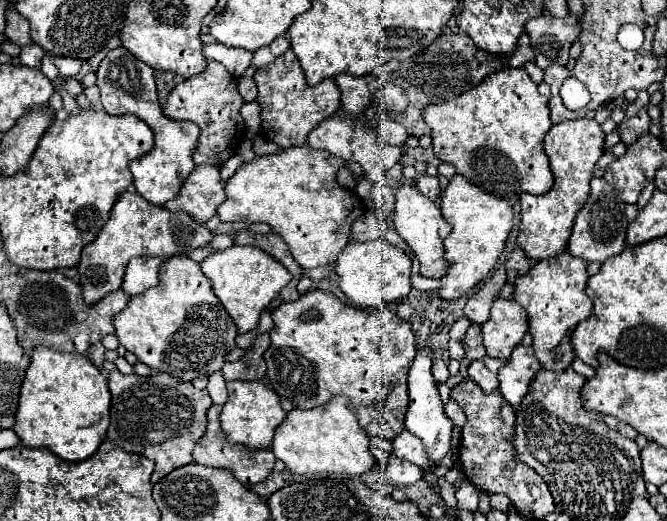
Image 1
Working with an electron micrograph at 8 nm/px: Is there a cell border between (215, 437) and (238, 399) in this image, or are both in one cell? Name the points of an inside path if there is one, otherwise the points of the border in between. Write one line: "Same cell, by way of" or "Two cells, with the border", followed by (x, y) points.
Two cells, with the border (222, 405), (219, 418), (221, 428), (227, 433), (229, 442), (244, 444), (251, 450), (271, 447)

